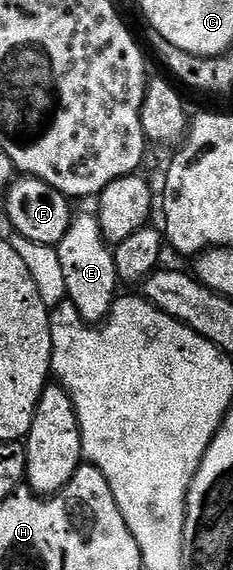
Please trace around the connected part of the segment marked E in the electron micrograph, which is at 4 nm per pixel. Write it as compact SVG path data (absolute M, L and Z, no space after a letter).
M88 212L73 215L66 238L55 245L58 259L62 262L63 277L68 291L67 303L74 305L81 321L99 326L107 320L112 304L118 299L116 284L121 283L118 270L114 266L113 249L102 234L99 215Z

